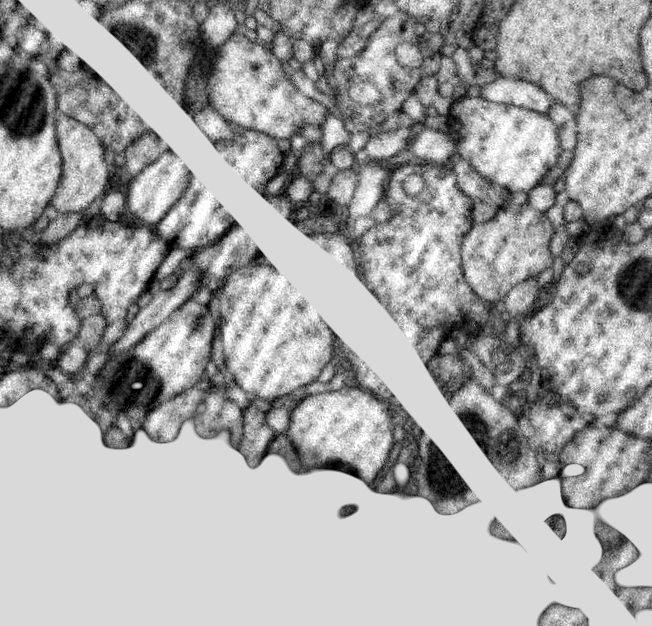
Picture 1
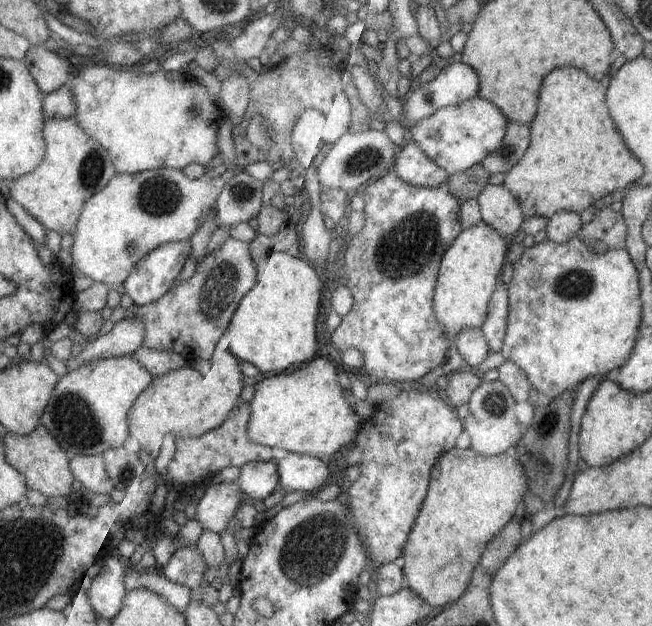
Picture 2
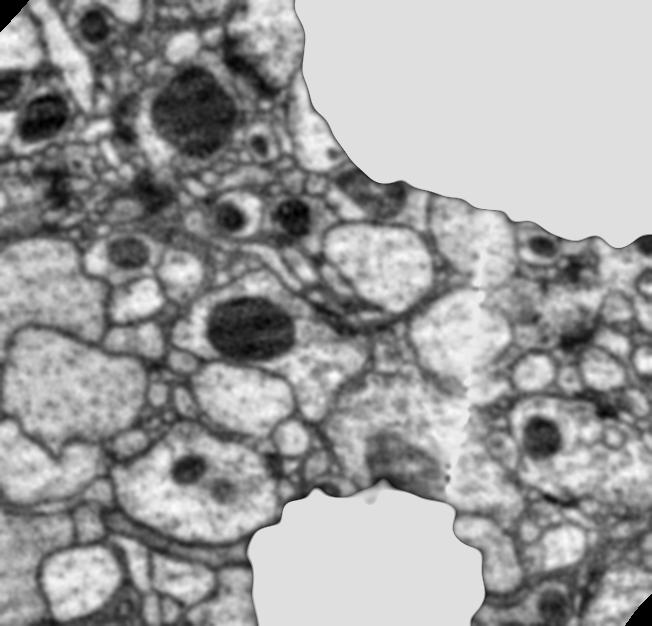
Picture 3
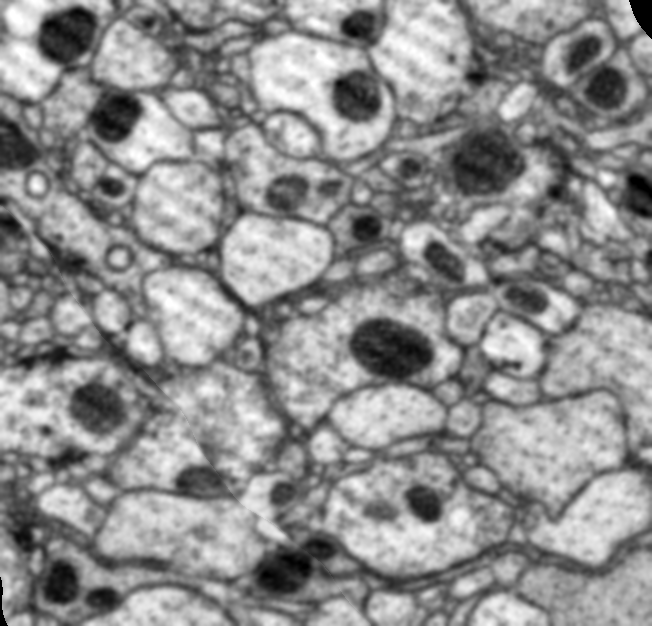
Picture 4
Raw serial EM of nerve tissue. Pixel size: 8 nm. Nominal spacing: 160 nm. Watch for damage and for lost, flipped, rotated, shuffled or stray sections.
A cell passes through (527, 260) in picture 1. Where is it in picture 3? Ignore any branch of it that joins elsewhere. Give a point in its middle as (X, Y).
(248, 401)

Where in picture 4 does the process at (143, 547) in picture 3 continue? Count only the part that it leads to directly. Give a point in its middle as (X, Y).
(482, 579)

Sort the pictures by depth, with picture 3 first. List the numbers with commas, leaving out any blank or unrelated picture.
3, 4, 2, 1

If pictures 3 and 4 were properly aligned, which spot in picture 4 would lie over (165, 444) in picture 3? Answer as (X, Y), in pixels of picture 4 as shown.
(447, 474)

